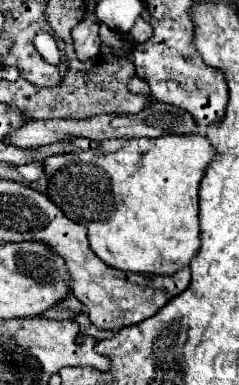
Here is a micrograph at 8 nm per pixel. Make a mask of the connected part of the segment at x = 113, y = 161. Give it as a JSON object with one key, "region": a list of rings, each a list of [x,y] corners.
{"region":[[[163,135],[157,139],[109,139],[87,151],[53,155],[43,161],[49,199],[71,219],[87,227],[91,249],[111,267],[135,273],[173,275],[199,251],[197,191],[213,147],[201,135]]]}

